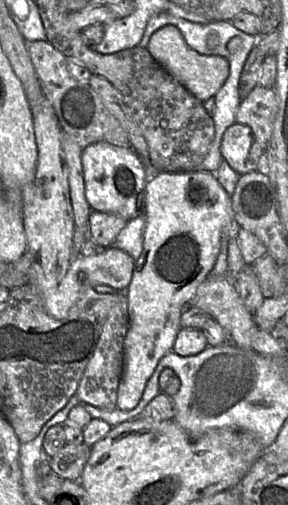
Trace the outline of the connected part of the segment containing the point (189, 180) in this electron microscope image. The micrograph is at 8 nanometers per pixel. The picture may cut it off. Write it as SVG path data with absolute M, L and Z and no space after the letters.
M209 171L158 172L148 177L145 188L146 225L143 251L135 262L131 281L125 290L128 302L129 328L124 340L123 371L117 391L117 408L134 409L146 383L160 359L173 349L181 329L180 317L196 293L198 286L210 275L221 248L222 239L236 236L239 225L232 210L232 196L219 183L216 173Z

